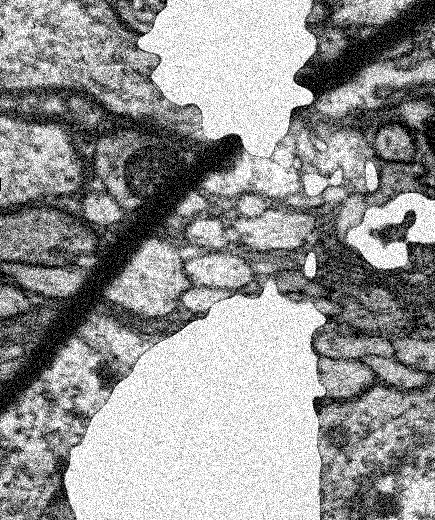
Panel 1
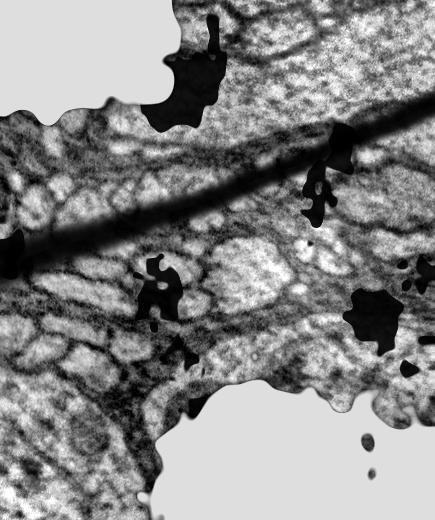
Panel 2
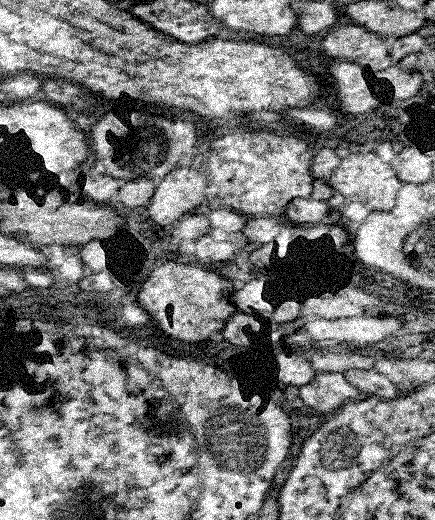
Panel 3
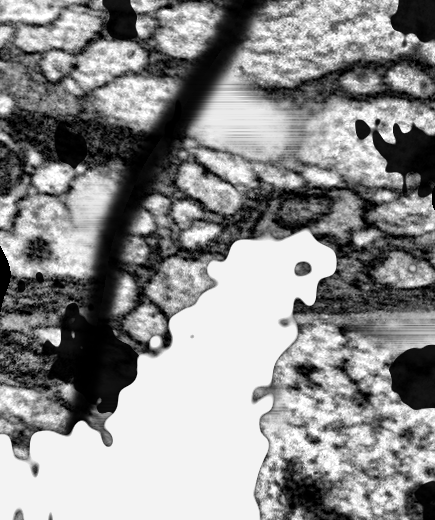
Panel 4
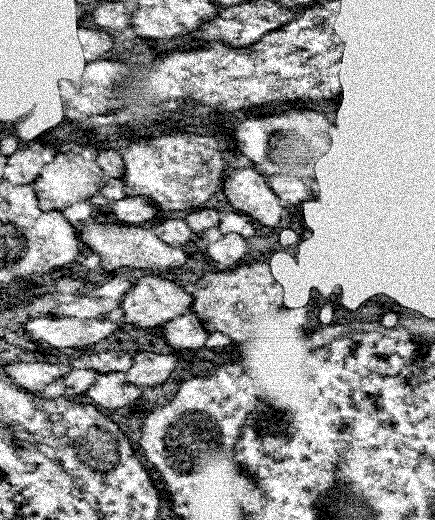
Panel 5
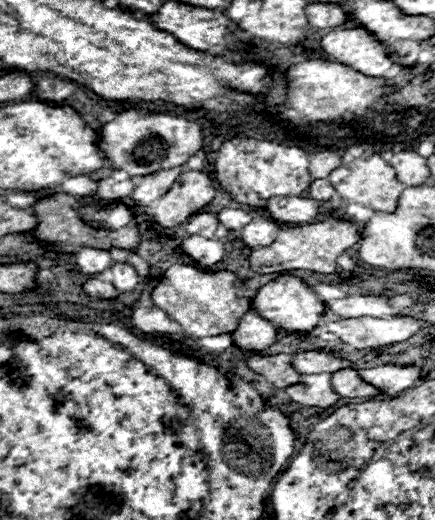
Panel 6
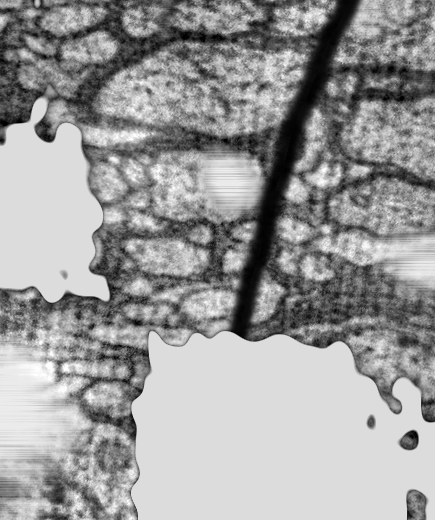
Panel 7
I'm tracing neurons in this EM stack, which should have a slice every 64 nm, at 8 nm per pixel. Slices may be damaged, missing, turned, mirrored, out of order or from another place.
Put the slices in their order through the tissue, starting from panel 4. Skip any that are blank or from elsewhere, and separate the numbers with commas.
4, 6, 5, 3, 2, 7, 1

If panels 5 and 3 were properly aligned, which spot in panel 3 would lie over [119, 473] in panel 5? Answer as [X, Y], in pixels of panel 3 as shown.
[315, 473]

